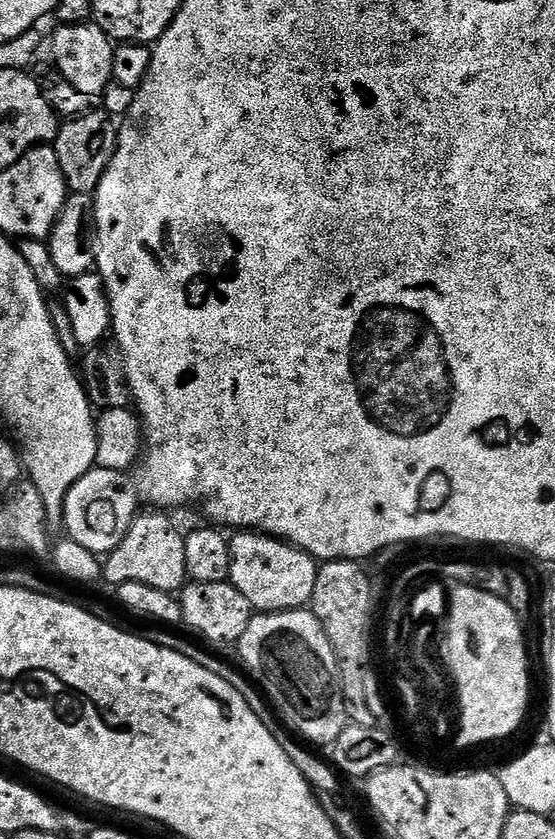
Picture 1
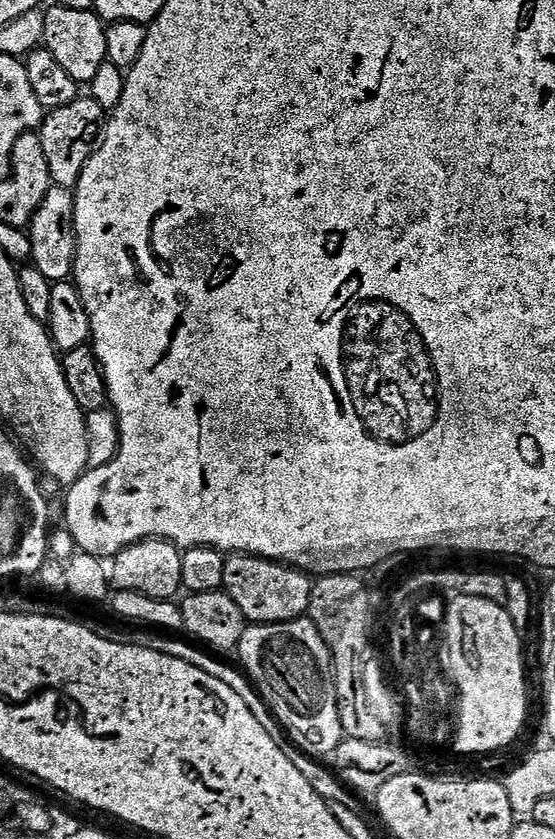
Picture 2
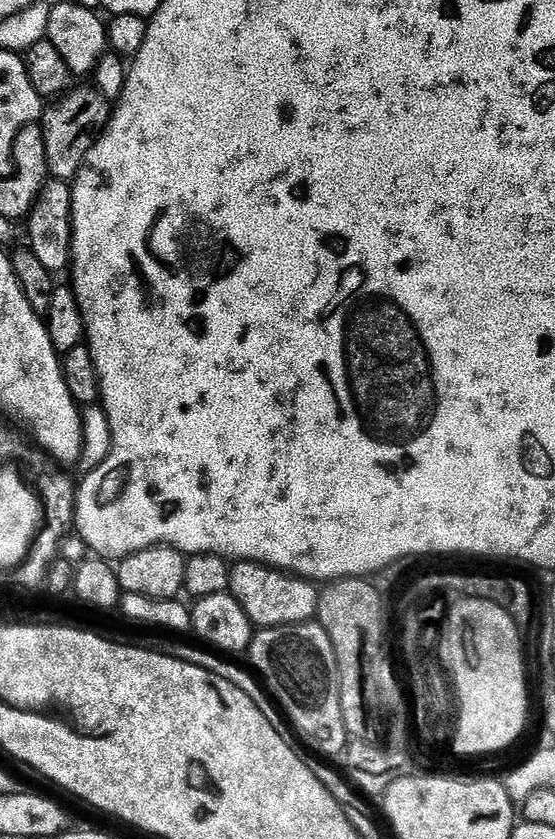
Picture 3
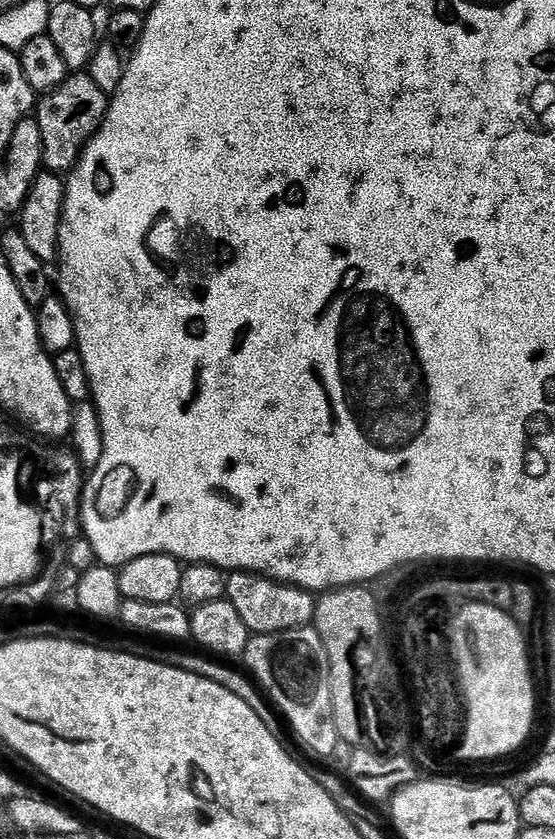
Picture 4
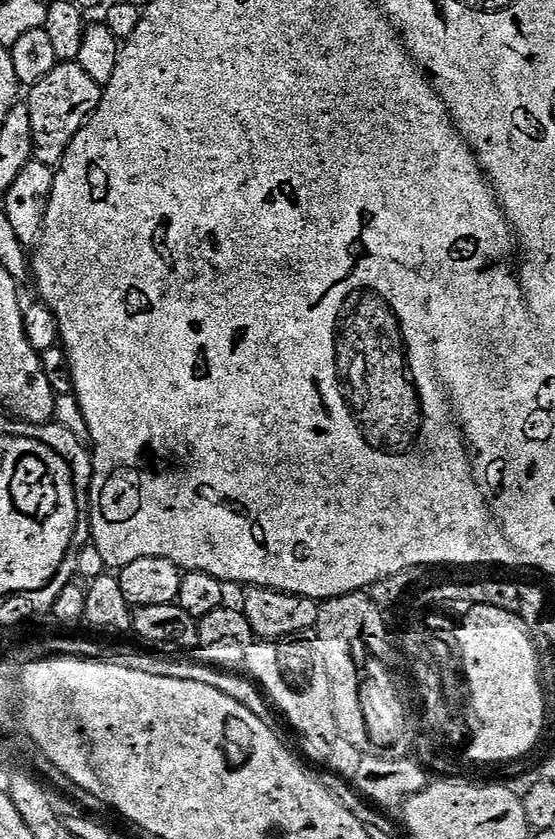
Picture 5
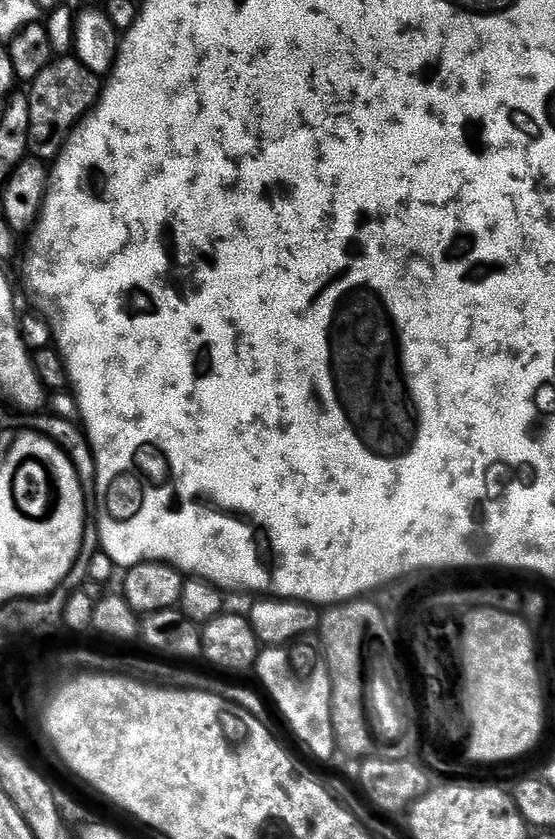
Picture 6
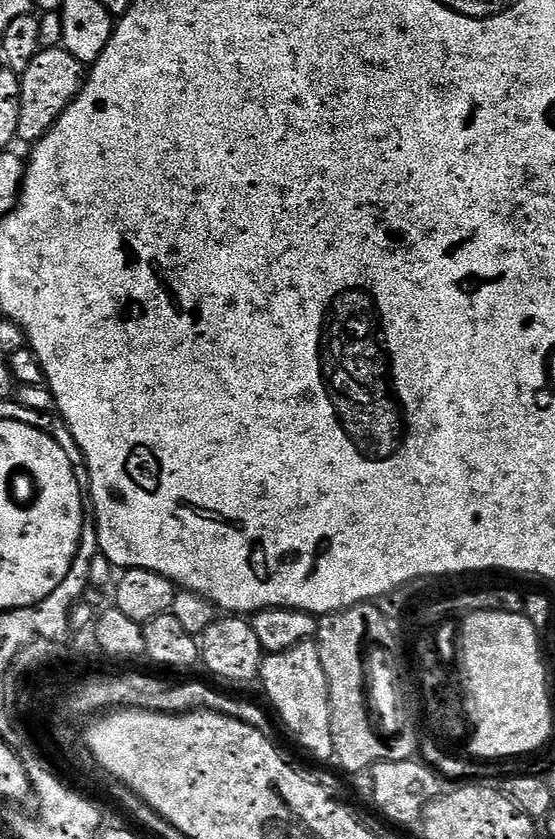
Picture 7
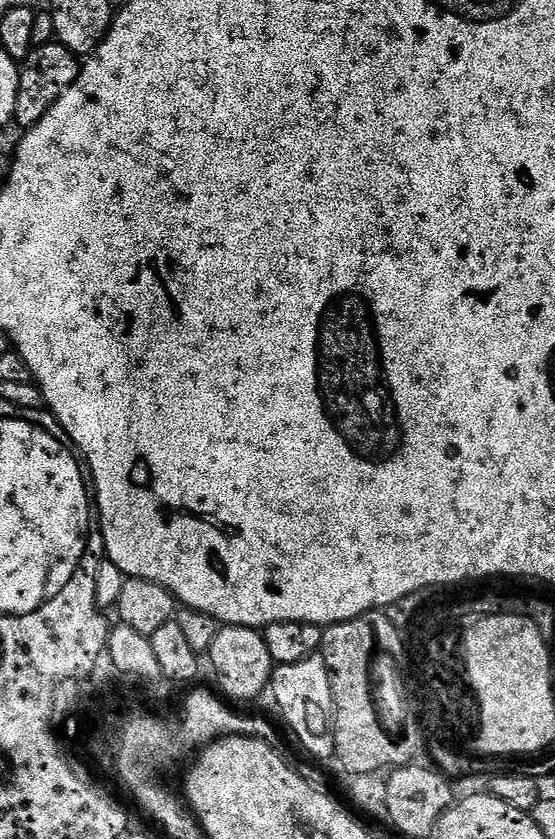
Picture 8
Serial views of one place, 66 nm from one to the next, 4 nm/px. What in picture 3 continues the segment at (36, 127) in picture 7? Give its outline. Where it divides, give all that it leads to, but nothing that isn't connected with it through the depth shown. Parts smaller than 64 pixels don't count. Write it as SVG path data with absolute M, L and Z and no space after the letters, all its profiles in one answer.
M94 86L75 88L55 97L45 107L42 117L48 171L55 179L69 182L75 180L89 150L89 145L79 144L79 140L87 132L95 133L97 130L103 130L112 116L113 109L109 100Z

